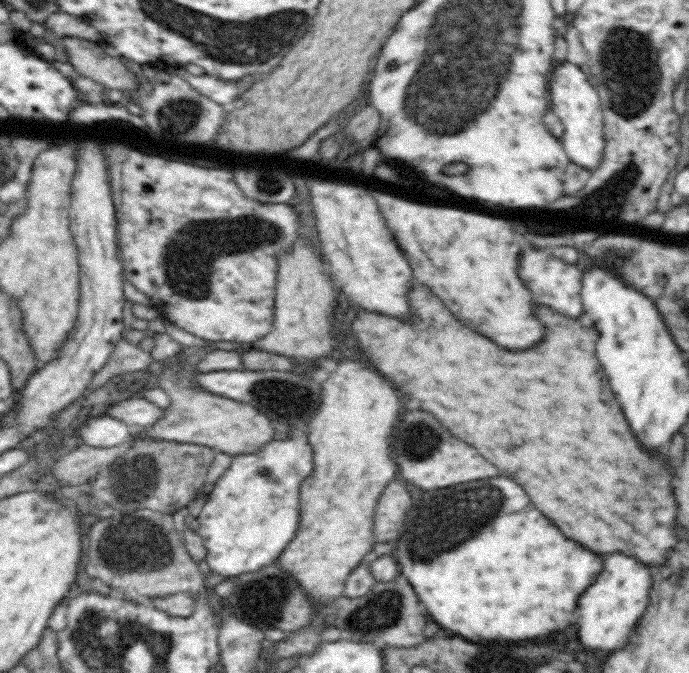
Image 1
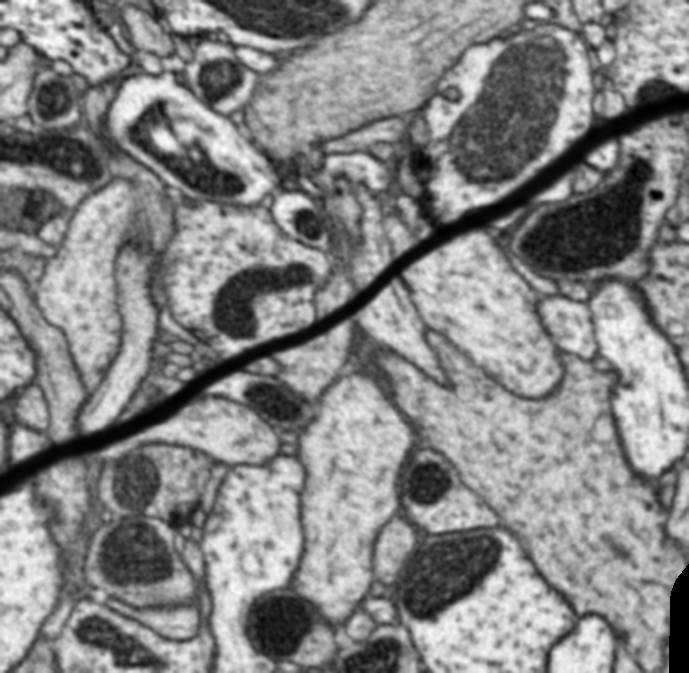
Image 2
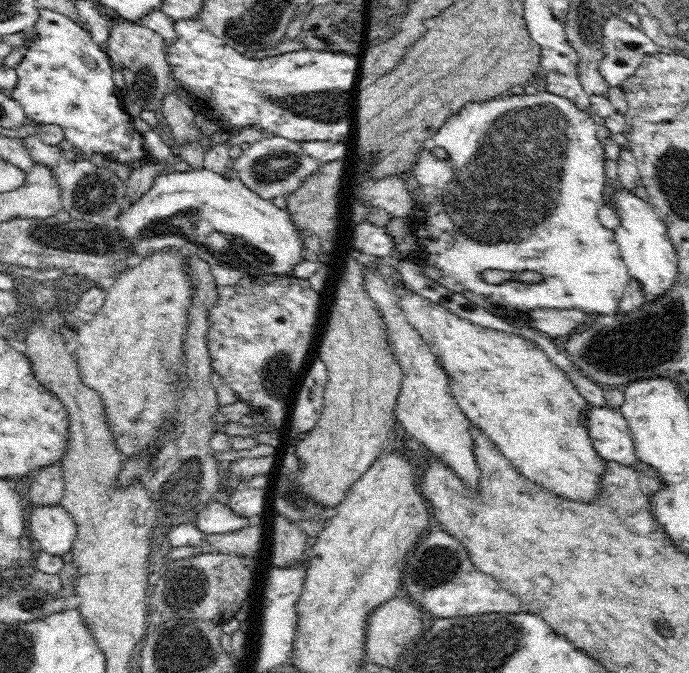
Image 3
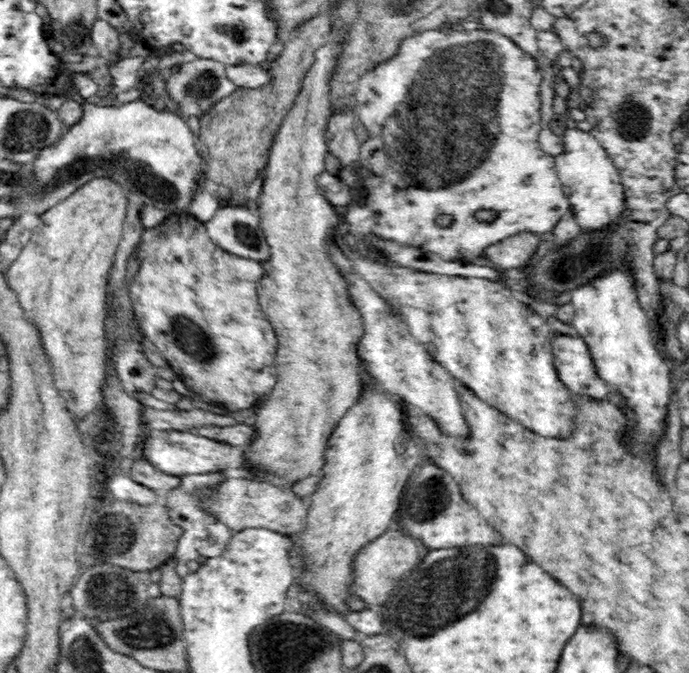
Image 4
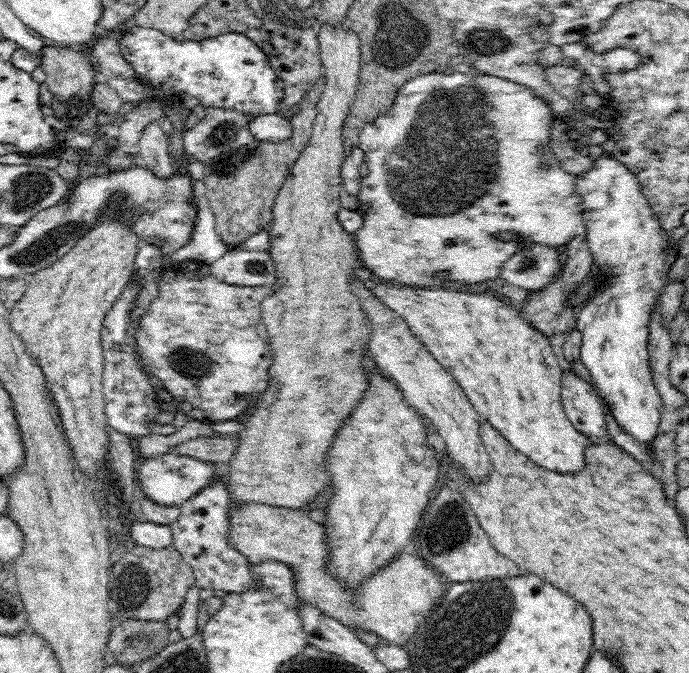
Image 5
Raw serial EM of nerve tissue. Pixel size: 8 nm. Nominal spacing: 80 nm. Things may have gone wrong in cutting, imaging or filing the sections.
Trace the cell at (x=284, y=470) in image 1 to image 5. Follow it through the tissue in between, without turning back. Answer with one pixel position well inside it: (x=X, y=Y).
(x=244, y=643)

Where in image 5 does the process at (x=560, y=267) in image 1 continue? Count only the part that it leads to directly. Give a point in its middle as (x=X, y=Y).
(x=580, y=403)

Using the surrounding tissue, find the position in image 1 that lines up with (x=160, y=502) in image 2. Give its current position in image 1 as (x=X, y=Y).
(x=157, y=497)

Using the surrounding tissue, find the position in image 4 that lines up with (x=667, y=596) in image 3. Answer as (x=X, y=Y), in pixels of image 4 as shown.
(x=625, y=521)

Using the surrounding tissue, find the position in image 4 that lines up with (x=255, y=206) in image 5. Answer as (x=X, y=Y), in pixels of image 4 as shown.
(x=239, y=160)

